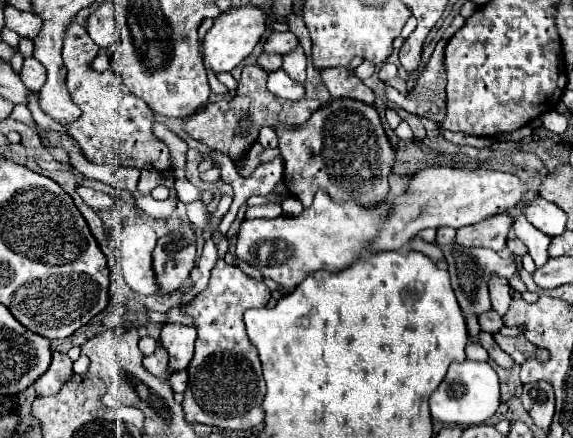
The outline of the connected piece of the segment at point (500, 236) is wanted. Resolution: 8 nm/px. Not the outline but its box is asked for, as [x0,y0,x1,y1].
[457,213,513,251]

